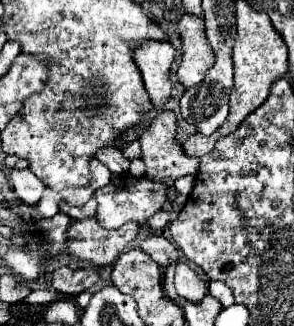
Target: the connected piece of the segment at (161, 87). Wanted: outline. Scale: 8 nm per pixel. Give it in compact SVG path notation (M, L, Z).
M146 41L134 49L134 61L154 107L162 107L170 97L172 83L168 71L174 57L176 51L168 41Z

